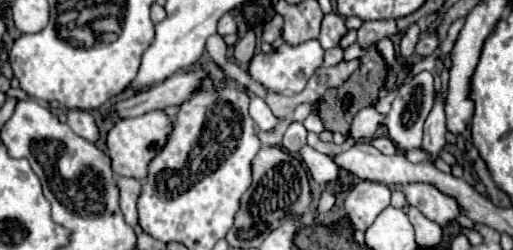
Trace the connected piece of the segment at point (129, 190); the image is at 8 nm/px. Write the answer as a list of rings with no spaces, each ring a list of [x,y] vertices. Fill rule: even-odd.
[[[119,177],[117,181],[119,185],[119,191],[121,191],[121,211],[123,211],[123,217],[127,221],[127,225],[135,227],[137,225],[137,199],[139,199],[139,193],[141,193],[141,181],[133,179],[133,177]]]

